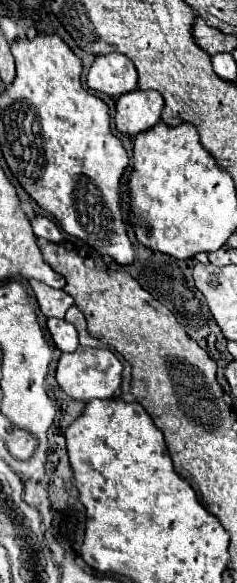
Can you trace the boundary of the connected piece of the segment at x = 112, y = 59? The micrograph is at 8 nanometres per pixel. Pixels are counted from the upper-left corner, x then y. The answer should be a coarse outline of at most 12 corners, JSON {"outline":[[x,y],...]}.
{"outline":[[125,55],[95,57],[87,87],[117,99],[137,89]]}

